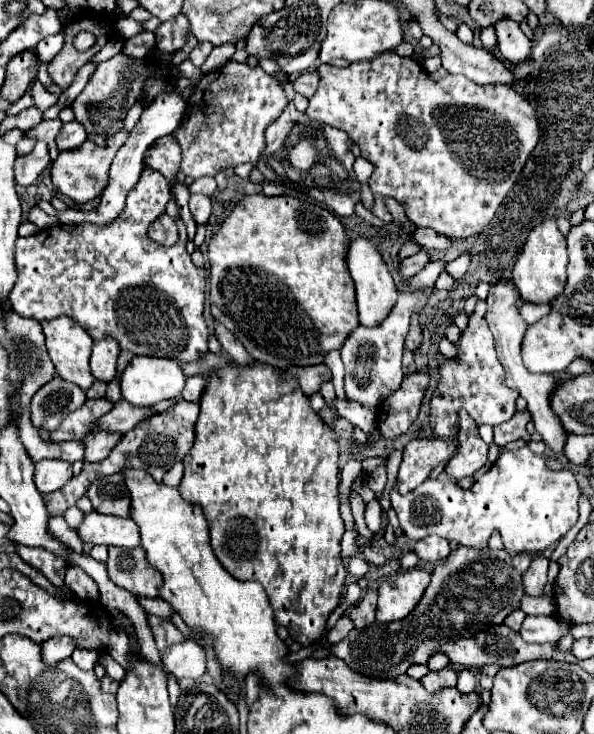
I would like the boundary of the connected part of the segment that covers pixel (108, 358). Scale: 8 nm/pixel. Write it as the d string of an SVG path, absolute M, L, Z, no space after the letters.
M106 336L94 342L90 366L92 366L92 374L96 376L96 380L110 382L116 376L118 354L120 354L120 344L114 338Z

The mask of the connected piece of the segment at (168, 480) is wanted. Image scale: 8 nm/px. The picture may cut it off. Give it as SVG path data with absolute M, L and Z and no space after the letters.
M178 462L178 464L174 464L174 466L164 474L164 484L168 484L168 486L178 486L180 480L182 480L182 474L184 474L184 466L182 466L182 462Z

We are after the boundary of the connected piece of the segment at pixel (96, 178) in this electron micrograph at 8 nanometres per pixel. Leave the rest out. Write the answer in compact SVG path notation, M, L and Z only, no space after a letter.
M118 130L116 134L106 138L106 146L98 146L94 142L84 142L74 152L60 152L58 158L52 162L52 182L54 182L56 190L80 204L86 204L86 202L98 198L108 184L108 168L112 164L112 158L126 140L128 140L128 132Z

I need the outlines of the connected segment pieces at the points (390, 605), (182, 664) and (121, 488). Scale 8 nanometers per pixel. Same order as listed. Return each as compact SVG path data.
M412 568L408 572L398 572L380 584L378 598L378 622L404 620L420 602L424 590L430 584L430 572L422 568Z
M186 640L182 644L170 646L162 654L162 664L178 680L180 678L198 680L206 672L206 650L194 640Z
M122 474L92 480L92 484L88 486L88 498L92 500L92 506L102 514L122 518L128 518L130 514L130 494L122 480Z

